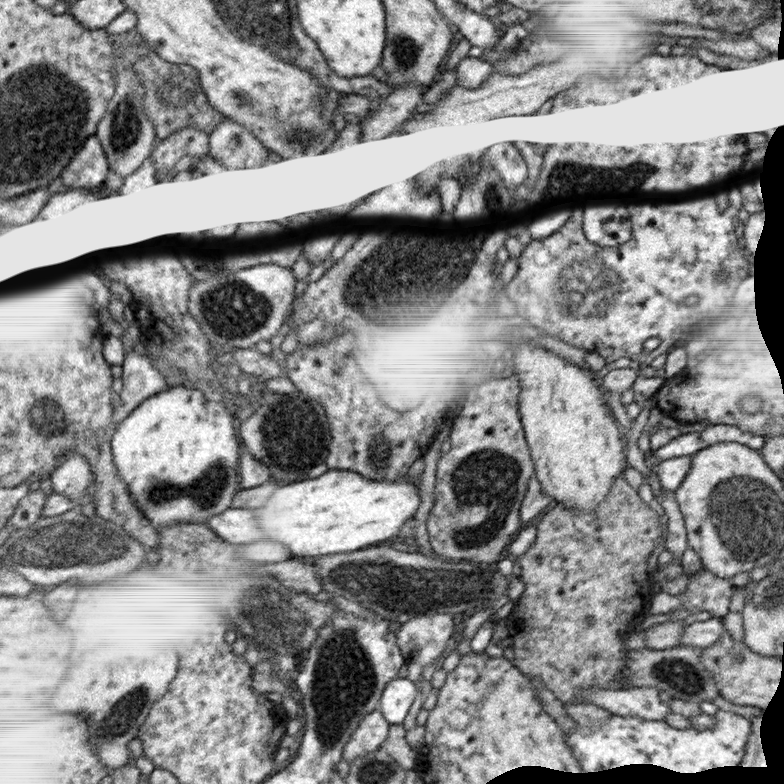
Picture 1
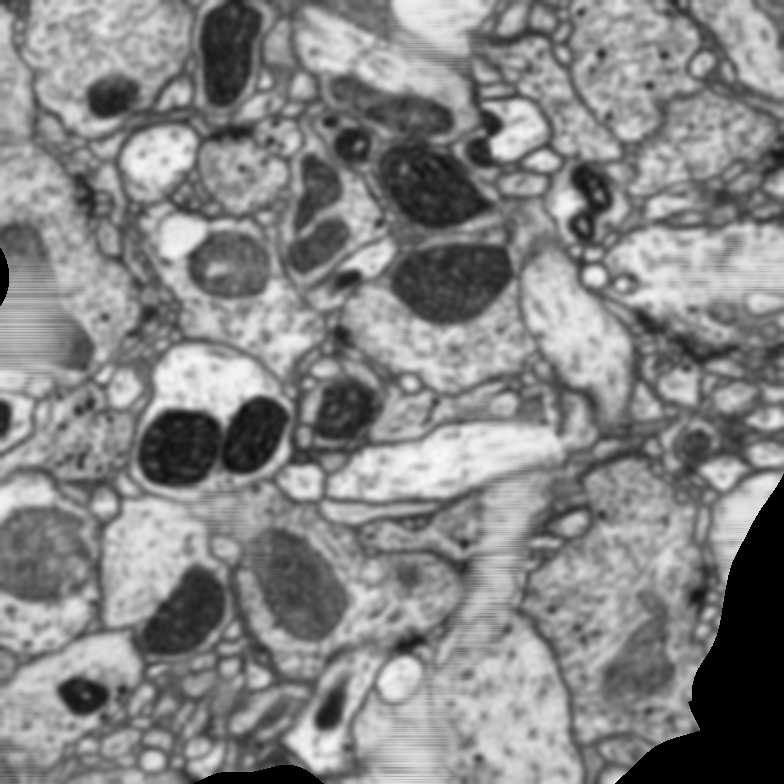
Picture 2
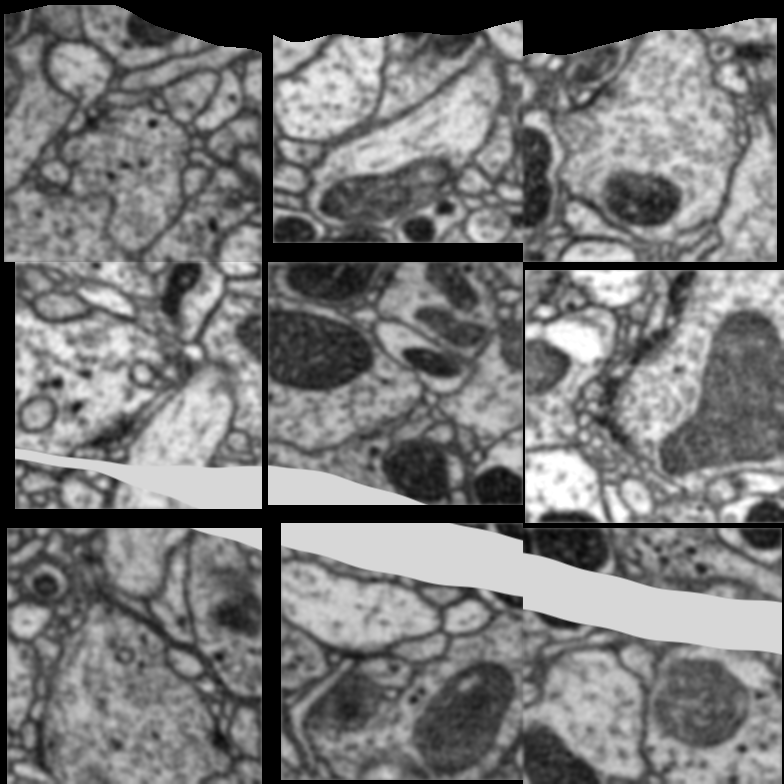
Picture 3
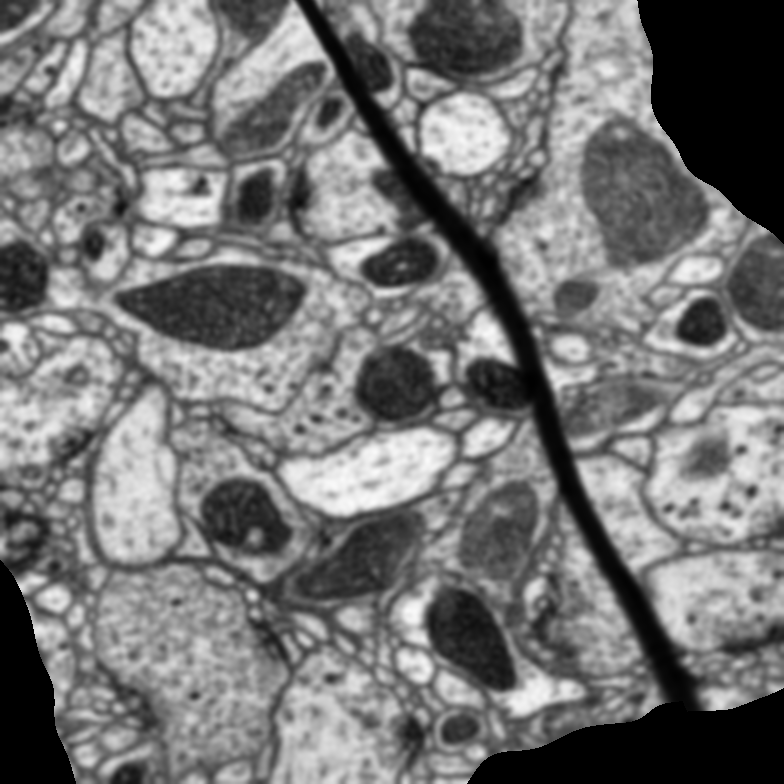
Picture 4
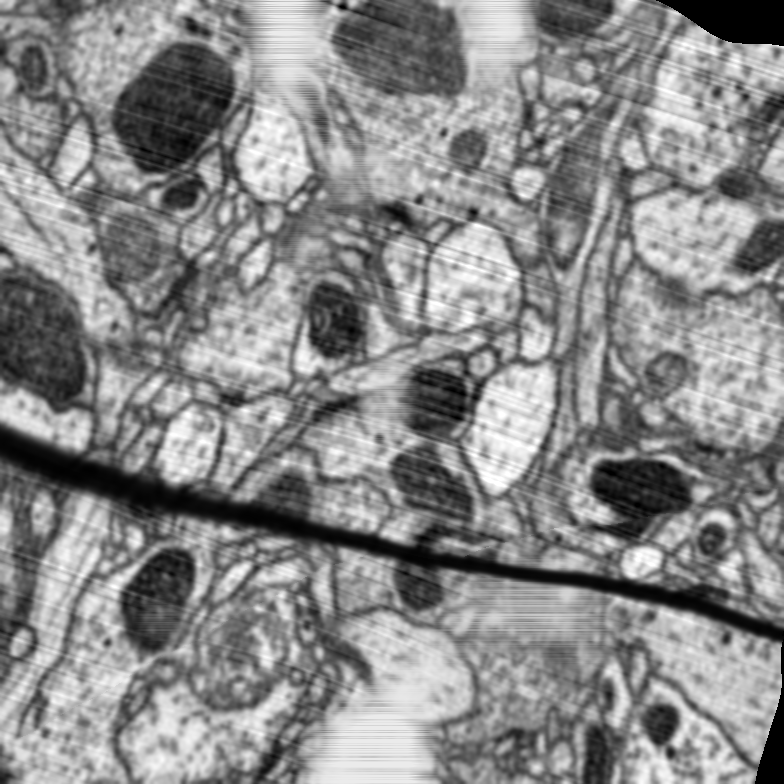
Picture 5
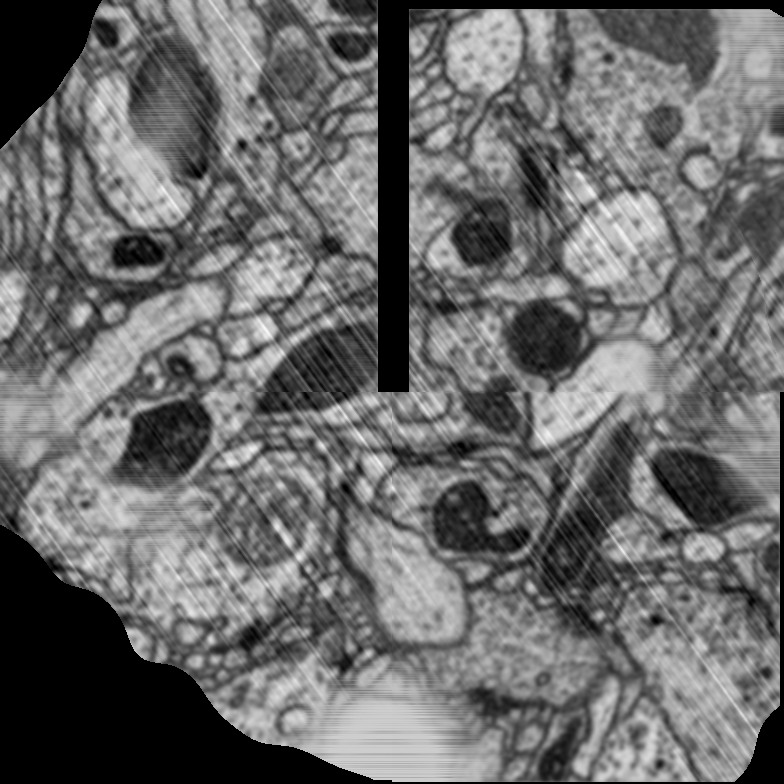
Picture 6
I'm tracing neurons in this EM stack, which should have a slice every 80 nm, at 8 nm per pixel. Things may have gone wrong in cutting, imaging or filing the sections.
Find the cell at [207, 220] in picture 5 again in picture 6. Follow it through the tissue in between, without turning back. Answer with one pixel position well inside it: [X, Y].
[353, 90]

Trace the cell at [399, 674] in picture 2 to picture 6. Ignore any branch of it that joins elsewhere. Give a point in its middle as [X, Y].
[700, 548]

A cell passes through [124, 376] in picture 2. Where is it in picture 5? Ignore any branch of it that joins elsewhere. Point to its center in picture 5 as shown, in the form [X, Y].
[526, 183]

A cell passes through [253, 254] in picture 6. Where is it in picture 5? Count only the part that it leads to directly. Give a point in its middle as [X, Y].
[189, 450]

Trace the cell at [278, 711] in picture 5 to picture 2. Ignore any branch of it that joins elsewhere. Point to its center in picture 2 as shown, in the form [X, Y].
[681, 271]

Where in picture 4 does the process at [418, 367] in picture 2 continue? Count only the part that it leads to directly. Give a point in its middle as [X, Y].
[231, 325]

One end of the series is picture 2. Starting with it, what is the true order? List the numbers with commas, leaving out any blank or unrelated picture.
2, 3, 4, 1, 6, 5

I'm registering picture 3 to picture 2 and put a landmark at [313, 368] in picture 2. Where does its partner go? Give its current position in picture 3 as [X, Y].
[450, 438]

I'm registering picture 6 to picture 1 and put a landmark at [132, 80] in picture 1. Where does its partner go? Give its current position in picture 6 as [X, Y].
[303, 33]

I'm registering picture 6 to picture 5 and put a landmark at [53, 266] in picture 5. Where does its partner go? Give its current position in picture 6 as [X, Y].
[213, 58]

